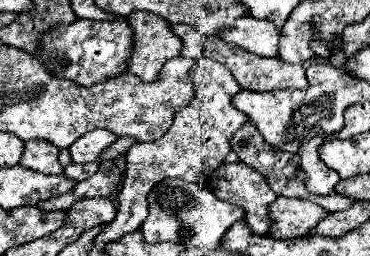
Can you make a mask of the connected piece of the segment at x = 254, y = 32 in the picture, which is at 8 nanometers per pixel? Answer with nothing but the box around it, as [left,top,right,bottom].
[221,17,281,57]

